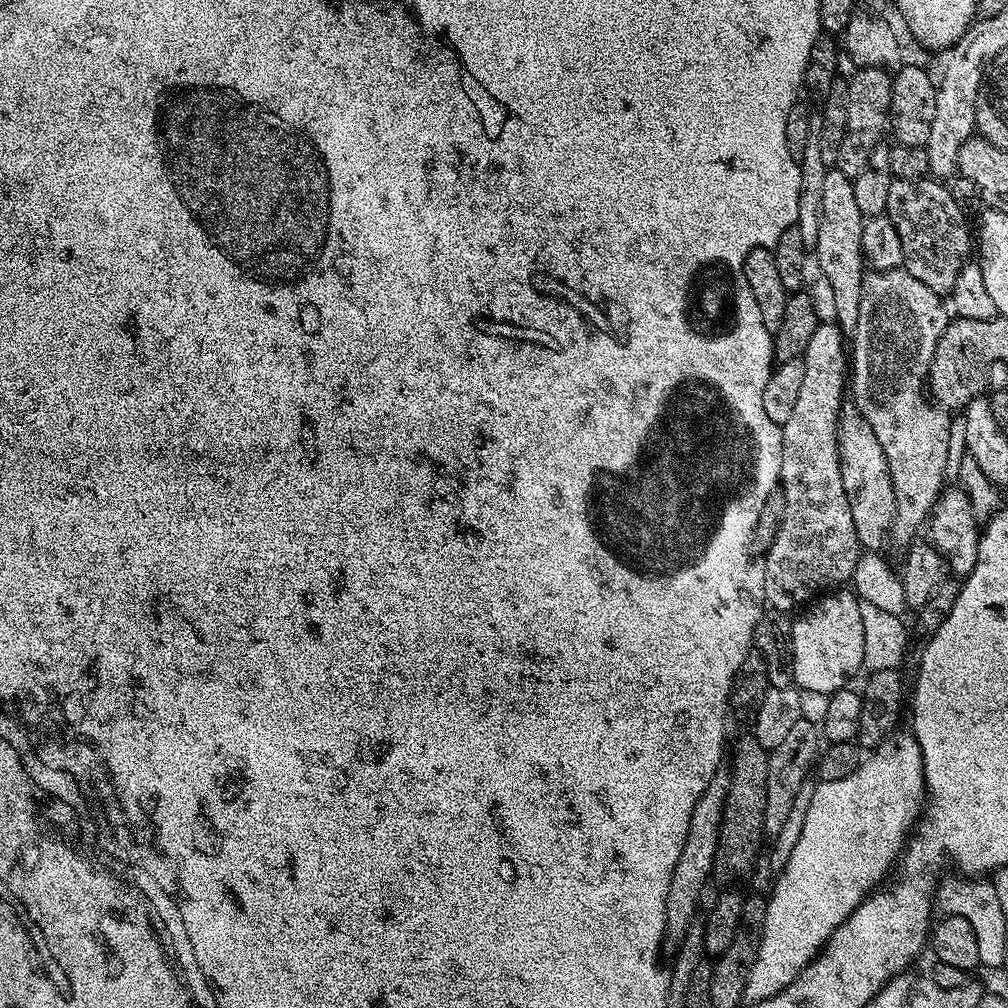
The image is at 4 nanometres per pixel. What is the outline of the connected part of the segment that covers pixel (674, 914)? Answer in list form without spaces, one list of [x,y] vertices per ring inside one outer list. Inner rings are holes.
[[[727,771],[717,772],[710,786],[702,794],[702,798],[698,800],[698,806],[694,806],[694,814],[690,816],[690,830],[686,836],[686,846],[682,848],[682,854],[678,856],[678,866],[674,868],[666,902],[664,934],[669,945],[671,943],[673,946],[679,945],[688,933],[693,920],[697,919],[696,903],[700,900],[700,891],[703,890],[708,875],[716,868],[716,851],[720,837],[720,823],[724,817],[724,799],[728,793],[728,777]]]

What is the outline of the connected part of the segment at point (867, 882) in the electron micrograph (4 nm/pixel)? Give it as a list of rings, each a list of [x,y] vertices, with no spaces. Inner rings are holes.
[[[911,734],[892,739],[877,744],[869,755],[873,756],[869,760],[867,757],[854,774],[837,780],[820,780],[818,786],[812,788],[806,822],[802,822],[802,834],[798,834],[798,846],[794,846],[783,872],[770,890],[776,896],[776,988],[764,988],[764,1000],[790,986],[806,965],[820,955],[834,930],[852,916],[865,896],[885,883],[884,875],[893,871],[914,825],[925,811],[922,750]]]

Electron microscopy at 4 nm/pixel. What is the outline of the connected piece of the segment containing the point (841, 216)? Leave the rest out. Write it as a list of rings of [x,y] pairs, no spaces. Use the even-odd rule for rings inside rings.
[[[829,167],[826,179],[822,181],[822,210],[820,211],[820,225],[818,226],[818,238],[814,255],[816,264],[820,267],[819,275],[830,282],[835,295],[835,309],[837,316],[835,323],[839,324],[845,333],[851,334],[856,331],[858,322],[858,302],[862,298],[862,282],[866,271],[866,261],[862,250],[862,230],[866,217],[858,210],[858,202],[854,198],[853,177],[840,172],[839,167]]]

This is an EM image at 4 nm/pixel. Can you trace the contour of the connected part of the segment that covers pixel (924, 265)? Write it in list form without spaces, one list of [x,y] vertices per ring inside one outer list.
[[[894,178],[890,184],[888,215],[902,243],[904,271],[941,296],[951,295],[958,274],[967,263],[970,232],[966,213],[950,194],[945,183],[934,178]]]

